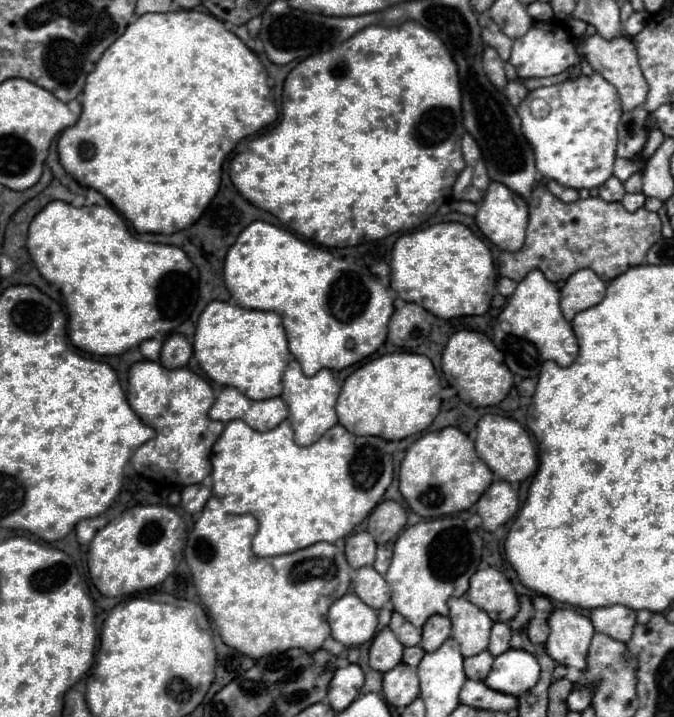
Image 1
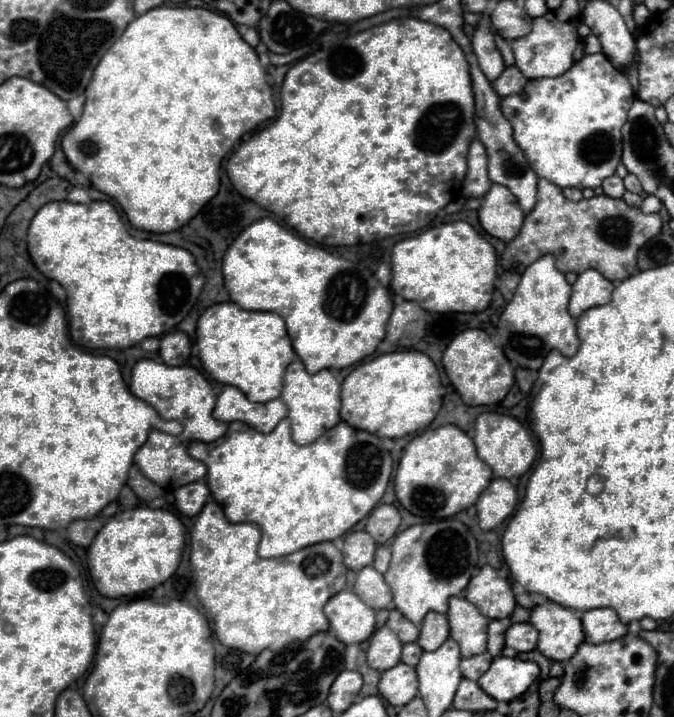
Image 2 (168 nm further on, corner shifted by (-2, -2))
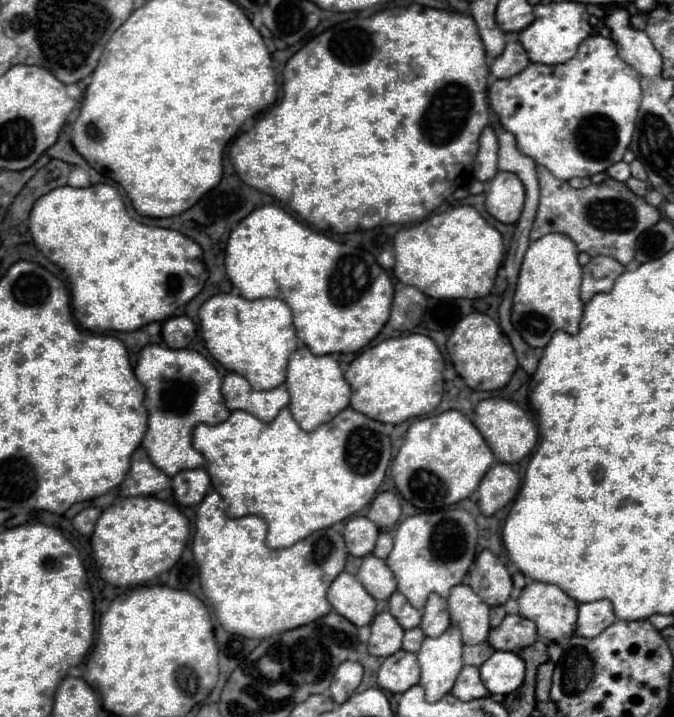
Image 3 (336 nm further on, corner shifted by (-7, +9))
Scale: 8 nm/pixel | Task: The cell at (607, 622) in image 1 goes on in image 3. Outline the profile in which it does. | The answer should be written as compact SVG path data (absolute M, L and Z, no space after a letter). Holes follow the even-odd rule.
M600 599L600 601L592 601L592 603L582 603L580 613L578 613L576 635L598 637L598 633L602 633L602 629L610 627L614 621L616 621L616 617L614 617L614 609L612 609L610 601Z

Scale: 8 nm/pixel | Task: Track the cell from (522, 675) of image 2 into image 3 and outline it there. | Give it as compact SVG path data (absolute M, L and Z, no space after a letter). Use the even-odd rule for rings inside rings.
M494 651L480 667L480 677L490 693L508 695L524 683L526 663L514 651Z

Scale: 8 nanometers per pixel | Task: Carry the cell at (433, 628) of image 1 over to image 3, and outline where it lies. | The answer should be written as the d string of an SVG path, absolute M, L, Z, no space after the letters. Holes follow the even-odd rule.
M432 593L426 601L420 629L428 637L440 637L448 627L450 627L450 613L446 609L446 599Z

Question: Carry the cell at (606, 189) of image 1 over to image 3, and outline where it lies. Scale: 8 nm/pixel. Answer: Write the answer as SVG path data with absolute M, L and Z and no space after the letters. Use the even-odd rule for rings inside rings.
M618 161L618 163L610 165L606 173L608 173L612 179L616 179L616 181L628 181L628 179L630 179L630 165L624 163L624 161Z

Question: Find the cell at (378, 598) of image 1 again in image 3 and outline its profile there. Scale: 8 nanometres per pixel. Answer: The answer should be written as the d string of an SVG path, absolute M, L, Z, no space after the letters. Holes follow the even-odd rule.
M374 555L364 557L356 577L374 599L388 599L396 591L394 573L390 573L390 567L384 559L378 559Z

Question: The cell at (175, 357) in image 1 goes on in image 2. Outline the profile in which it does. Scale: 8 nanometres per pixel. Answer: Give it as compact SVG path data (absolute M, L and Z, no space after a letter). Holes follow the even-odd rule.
M169 332L161 338L159 354L169 366L183 366L191 354L191 342L185 332Z

